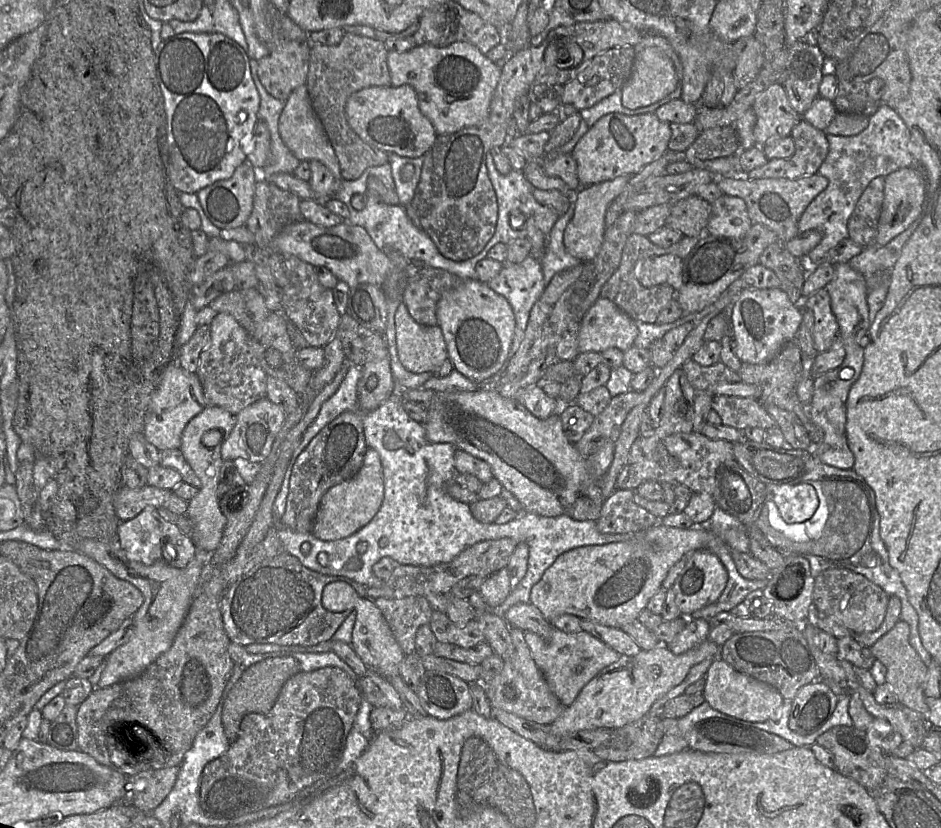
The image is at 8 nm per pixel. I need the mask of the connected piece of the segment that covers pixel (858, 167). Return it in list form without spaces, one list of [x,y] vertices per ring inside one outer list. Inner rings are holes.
[[[882,103],[869,117],[864,131],[854,136],[827,134],[827,141],[828,153],[817,173],[828,179],[828,186],[811,201],[798,221],[800,233],[818,230],[822,234],[820,243],[803,257],[809,269],[823,263],[828,251],[848,238],[851,214],[874,178],[886,177],[899,169],[917,165],[911,153],[911,136],[907,126],[893,108]]]

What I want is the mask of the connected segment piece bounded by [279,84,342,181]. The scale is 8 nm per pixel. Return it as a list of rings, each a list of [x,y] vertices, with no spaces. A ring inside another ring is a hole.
[[[306,84],[294,89],[285,101],[285,107],[279,119],[279,133],[286,147],[298,160],[318,160],[331,171],[337,181],[342,180],[339,161],[324,127],[312,107]]]

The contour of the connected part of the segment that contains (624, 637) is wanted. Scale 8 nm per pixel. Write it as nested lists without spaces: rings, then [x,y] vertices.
[[[581,619],[580,626],[583,631],[590,633],[621,655],[635,656],[641,651],[636,642],[623,630],[613,628]]]

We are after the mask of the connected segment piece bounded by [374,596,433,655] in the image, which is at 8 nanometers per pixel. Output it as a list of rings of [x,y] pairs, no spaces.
[[[424,596],[377,598],[374,603],[383,614],[404,654],[413,654],[416,632],[419,627],[430,622],[433,613],[427,599]]]

